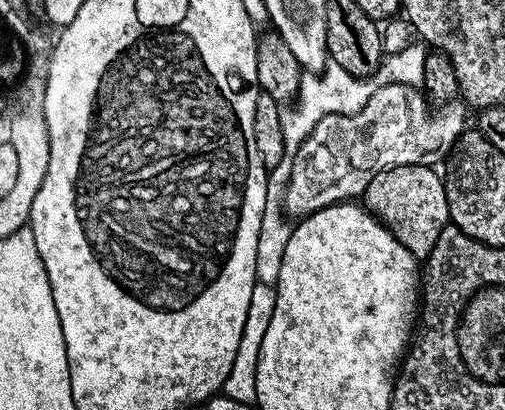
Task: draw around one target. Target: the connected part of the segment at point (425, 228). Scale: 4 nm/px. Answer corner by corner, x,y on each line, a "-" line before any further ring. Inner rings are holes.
431,166
390,168
386,172
378,172
378,176
374,176
374,180
370,180
370,184
362,195
362,202
367,210
418,260
428,259
430,252
434,252
434,244
438,244
438,236
442,236
442,228
446,228
450,224
444,178
436,175
436,172

